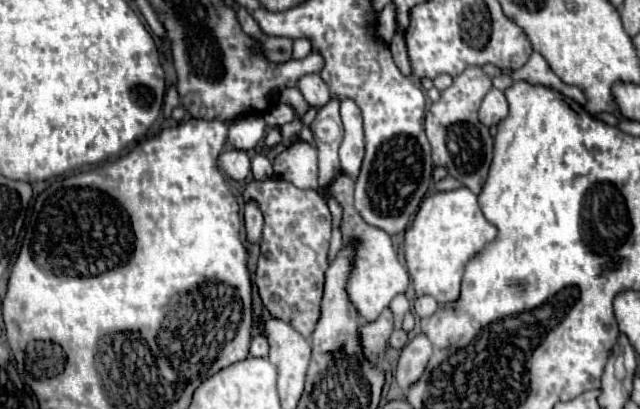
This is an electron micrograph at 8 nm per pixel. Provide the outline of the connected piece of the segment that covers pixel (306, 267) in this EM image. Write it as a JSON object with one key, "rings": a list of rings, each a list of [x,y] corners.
{"rings":[[[282,178],[250,182],[244,202],[258,202],[264,214],[264,230],[256,268],[256,288],[272,316],[292,324],[304,338],[314,332],[320,318],[324,272],[328,268],[330,210],[314,190],[300,190]]]}

